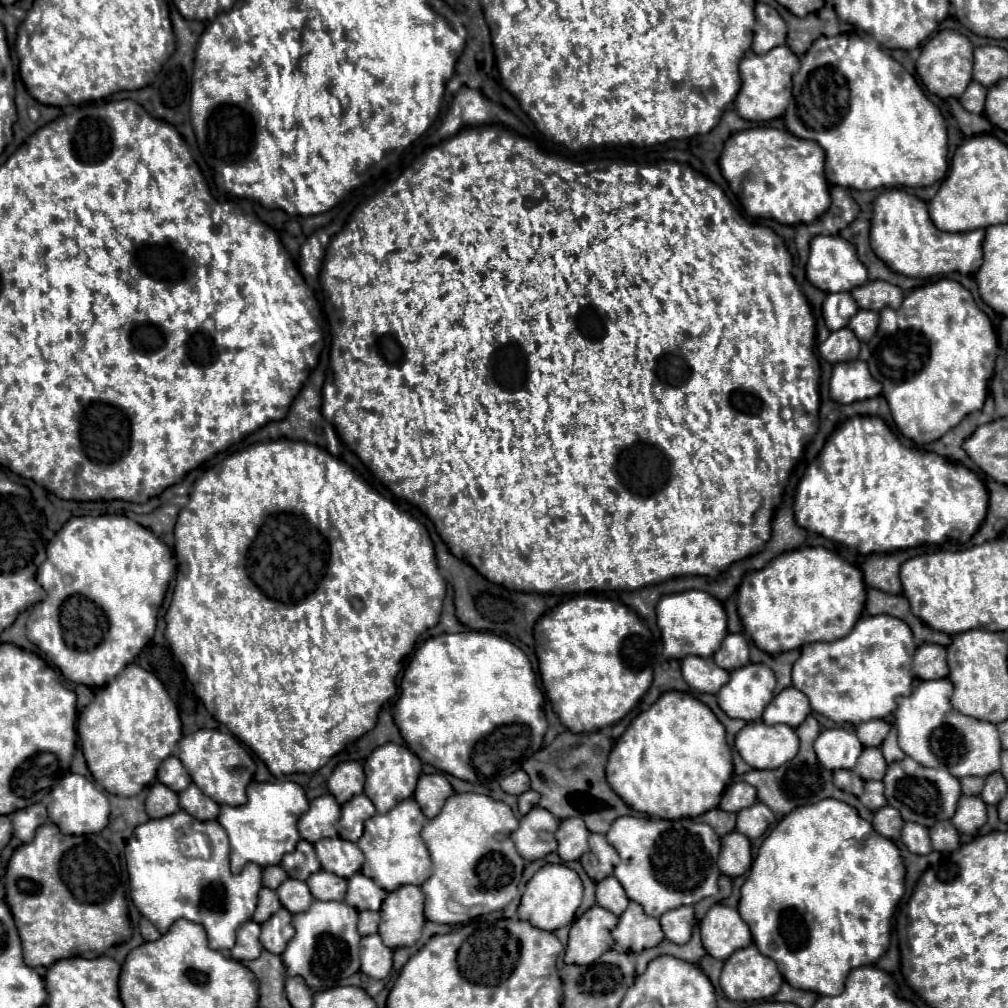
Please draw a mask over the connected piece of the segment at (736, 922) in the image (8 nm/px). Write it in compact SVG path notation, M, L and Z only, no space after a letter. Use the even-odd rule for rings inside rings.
M712 905L700 921L700 935L704 949L716 959L728 959L740 947L752 945L752 935L738 909L726 905Z

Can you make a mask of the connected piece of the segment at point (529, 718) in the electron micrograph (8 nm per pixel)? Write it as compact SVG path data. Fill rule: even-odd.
M464 631L454 635L438 635L424 641L400 683L400 697L394 711L394 721L406 745L420 757L420 761L450 773L458 779L474 783L476 771L472 765L472 749L478 739L490 735L500 725L526 725L530 727L530 751L542 747L546 733L546 717L542 711L544 695L536 683L536 675L524 651L494 633Z

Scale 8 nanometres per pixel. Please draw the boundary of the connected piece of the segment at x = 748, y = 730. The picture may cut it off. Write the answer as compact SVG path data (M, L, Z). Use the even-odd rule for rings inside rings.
M752 721L736 735L734 745L752 769L776 769L794 759L798 737L788 725Z

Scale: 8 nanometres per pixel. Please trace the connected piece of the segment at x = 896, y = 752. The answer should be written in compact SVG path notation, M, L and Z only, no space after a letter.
M894 727L890 729L890 735L888 735L888 739L884 741L884 745L882 745L882 755L884 755L886 763L894 763L894 761L900 761L900 759L906 757L904 751L898 747L898 741L896 741L896 729L894 729Z

